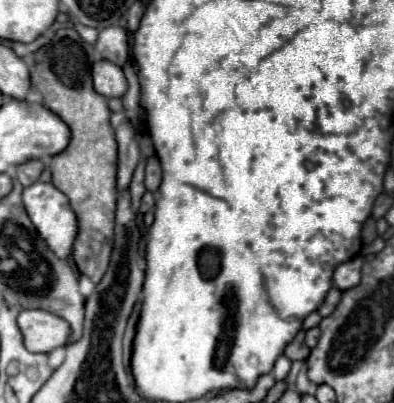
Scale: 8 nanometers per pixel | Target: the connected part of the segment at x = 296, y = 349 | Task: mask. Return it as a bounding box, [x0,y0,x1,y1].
[283,330,309,360]

